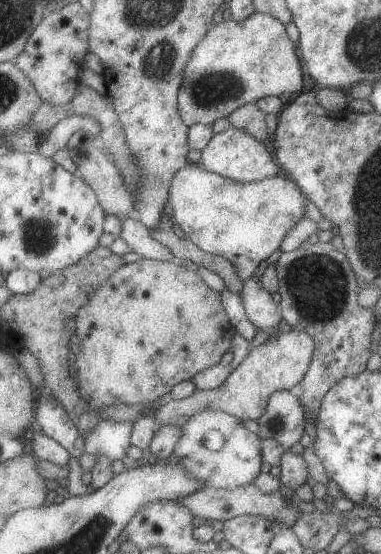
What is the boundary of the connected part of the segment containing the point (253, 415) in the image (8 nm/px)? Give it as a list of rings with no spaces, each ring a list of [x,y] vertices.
[[[291,329],[286,333],[278,332],[272,335],[267,342],[251,347],[245,359],[229,373],[229,376],[215,389],[197,390],[183,400],[168,399],[159,405],[152,417],[159,424],[181,426],[193,414],[204,410],[223,411],[241,422],[257,420],[263,412],[267,398],[274,392],[288,391],[299,383],[313,356],[313,339],[304,332]]]

